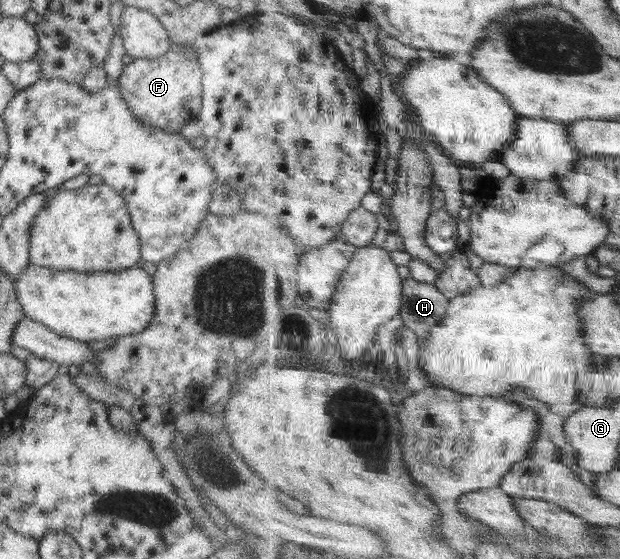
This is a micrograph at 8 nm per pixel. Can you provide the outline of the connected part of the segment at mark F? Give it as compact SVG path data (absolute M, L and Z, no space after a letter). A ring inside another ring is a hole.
M181 43L159 58L133 59L124 66L118 85L121 97L139 122L161 130L179 130L183 124L196 120L195 112L202 105L202 78L202 66L193 43Z

